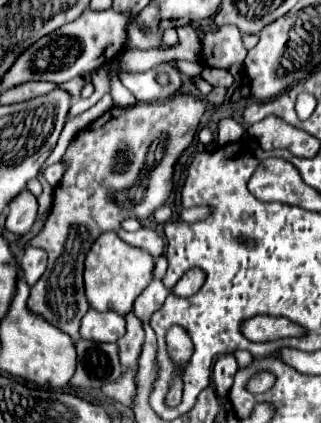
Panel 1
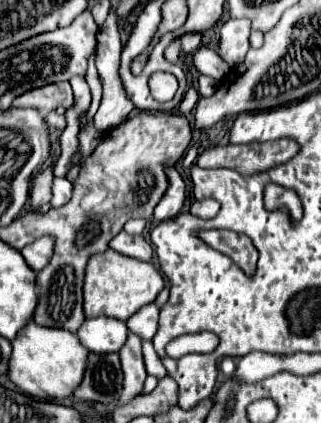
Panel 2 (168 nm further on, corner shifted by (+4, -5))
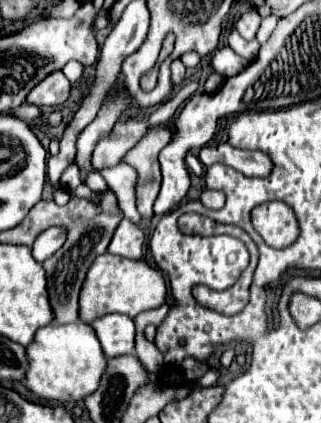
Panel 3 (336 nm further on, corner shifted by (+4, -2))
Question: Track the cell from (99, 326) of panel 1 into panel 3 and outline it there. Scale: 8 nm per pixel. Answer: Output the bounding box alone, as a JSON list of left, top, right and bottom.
[92,315,134,357]

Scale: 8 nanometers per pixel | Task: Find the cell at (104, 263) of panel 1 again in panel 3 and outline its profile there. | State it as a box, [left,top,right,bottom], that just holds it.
[80,253,166,323]

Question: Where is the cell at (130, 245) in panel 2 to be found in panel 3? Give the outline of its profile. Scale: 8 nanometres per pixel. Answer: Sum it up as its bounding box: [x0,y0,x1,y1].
[108,219,144,259]

